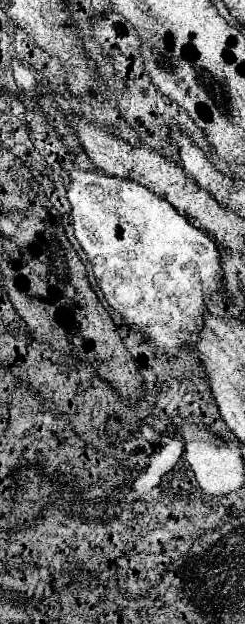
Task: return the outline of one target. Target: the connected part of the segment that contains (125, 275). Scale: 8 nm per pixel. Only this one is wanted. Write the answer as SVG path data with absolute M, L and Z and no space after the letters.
M74 166L70 172L68 172L68 202L70 202L70 206L72 206L72 226L74 226L74 234L76 234L76 240L80 242L80 246L84 248L84 252L86 252L86 256L88 256L88 260L90 260L90 264L94 266L92 268L92 272L94 272L94 276L96 276L96 280L98 280L98 284L100 284L100 288L102 288L102 292L104 292L104 298L108 300L108 304L116 310L116 312L120 312L120 316L124 318L124 322L130 326L130 328L138 328L138 330L142 330L144 334L148 334L150 336L150 340L154 342L154 346L156 346L156 350L158 350L158 338L166 338L166 344L170 344L170 346L180 346L180 344L190 344L190 342L194 342L196 340L196 334L200 332L200 328L202 328L202 312L206 310L206 304L204 304L204 300L206 298L210 298L210 296L214 296L216 292L220 292L222 294L222 270L220 270L220 254L218 254L218 250L216 250L216 244L210 240L210 238L206 238L204 236L204 232L200 232L200 230L196 230L194 226L190 226L188 224L188 220L184 218L184 216L180 216L164 198L160 198L160 196L156 196L154 192L150 192L150 190L146 190L142 184L134 184L132 180L122 180L122 178L116 178L116 176L110 176L110 174L106 174L106 172L102 172L102 170L82 170L82 168L78 168L78 166Z

